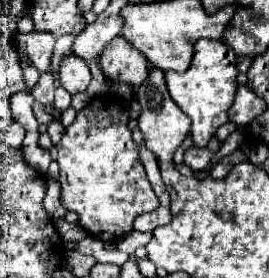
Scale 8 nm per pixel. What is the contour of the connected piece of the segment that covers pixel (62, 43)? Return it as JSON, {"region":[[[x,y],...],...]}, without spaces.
{"region":[[[63,36],[63,38],[59,38],[59,40],[55,42],[55,48],[53,48],[53,60],[51,60],[51,66],[49,66],[49,72],[51,72],[53,76],[57,76],[61,60],[63,60],[67,54],[71,54],[73,40],[75,40],[75,38],[67,38],[67,36]]]}

